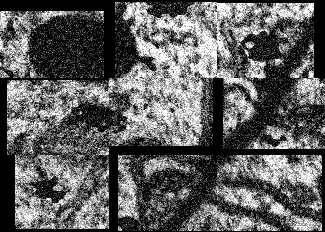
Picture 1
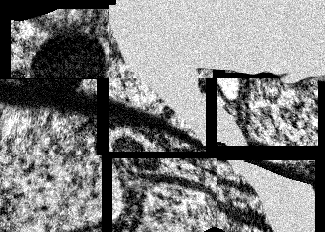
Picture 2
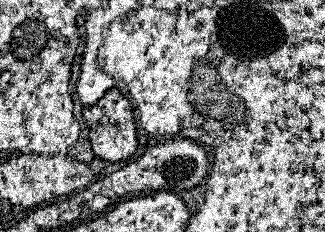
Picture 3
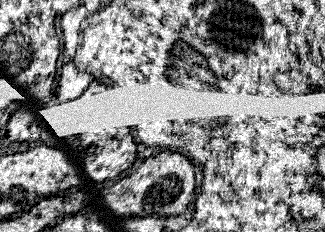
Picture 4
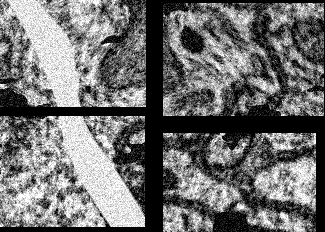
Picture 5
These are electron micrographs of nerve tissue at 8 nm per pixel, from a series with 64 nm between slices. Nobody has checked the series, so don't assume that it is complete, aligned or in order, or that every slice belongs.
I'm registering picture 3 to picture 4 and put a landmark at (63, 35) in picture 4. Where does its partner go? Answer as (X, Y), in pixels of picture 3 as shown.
(83, 32)

